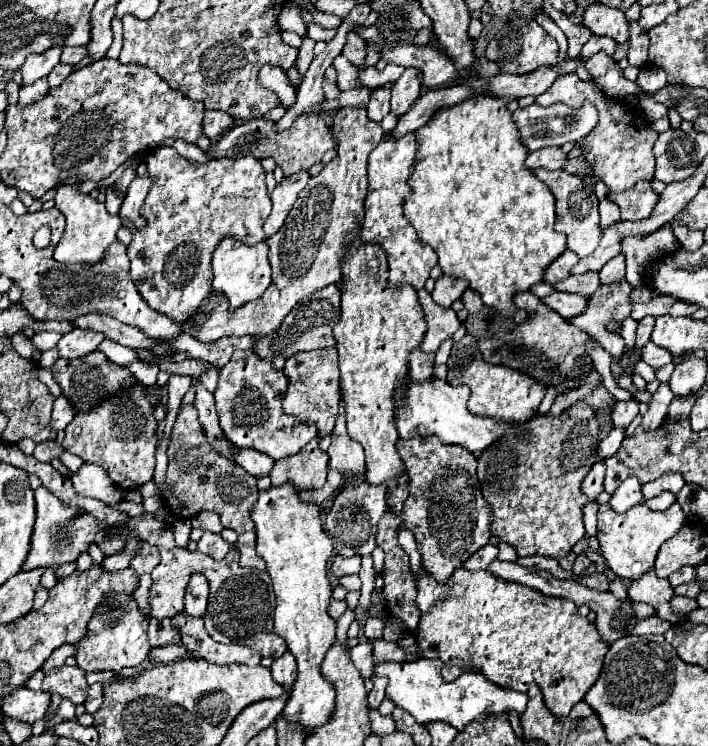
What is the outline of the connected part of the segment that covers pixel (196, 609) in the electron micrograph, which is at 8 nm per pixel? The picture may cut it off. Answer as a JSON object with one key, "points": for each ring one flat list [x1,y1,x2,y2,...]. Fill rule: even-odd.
{"points":[[193,576,189,582,187,594,185,594,185,614,187,616,203,616,207,608,207,596,209,596,209,584,203,576]]}

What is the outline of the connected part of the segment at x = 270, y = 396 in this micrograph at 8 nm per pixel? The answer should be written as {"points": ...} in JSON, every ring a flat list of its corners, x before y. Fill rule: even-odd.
{"points":[[237,350,219,372,219,386,215,390,217,414,225,436,239,448,253,448,269,454,273,460,289,458,317,436,315,424,305,424,283,412,283,398,287,392,287,376,275,370,271,362,257,358,251,350]]}

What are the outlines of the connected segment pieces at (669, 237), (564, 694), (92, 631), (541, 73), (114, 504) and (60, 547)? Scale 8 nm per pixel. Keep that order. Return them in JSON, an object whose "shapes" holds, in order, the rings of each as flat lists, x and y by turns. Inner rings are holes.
{"shapes":[[[669,224,661,226,657,232,645,238,627,236,623,240,623,254,627,258,627,282,633,288,647,284,649,276,655,272,663,256,673,254,679,248,679,242]],[[407,528,397,530,399,546,409,554,409,568,417,582,417,608,421,610,417,626,417,644,421,656,439,658,443,662,441,676,445,682,453,682,463,672,479,672,493,684,501,688,513,688,517,692,527,692,529,684,535,682,541,692,545,706,553,716,565,716,577,702,583,700,585,692,595,684,605,652,609,646,601,640,595,624,577,614,577,606,571,600,561,600,545,596,529,586,515,582,505,582,491,576,487,570,465,570,457,568,447,582,437,582,421,566,421,554,417,550,415,538]],[[131,594,111,596,97,608,93,618,89,620,89,630,85,640,79,642,77,664,85,668,85,672,99,672,99,670,121,670,125,666,139,666,151,650,147,640,147,618,141,614,137,602]],[[581,58,563,60,553,68,537,68,537,72,515,76,515,74,499,74,487,80,487,90,497,98,521,98,521,96,539,96,543,94,551,82,561,72,575,72,577,64,583,64]],[[83,464,73,476,71,482,75,486,75,492,79,496,89,496,89,498,97,498,101,502,105,502,107,506,125,512,129,516,137,516,143,514,143,506,137,502,129,502,123,498,123,490,117,488,117,484,113,484,109,480,109,476,95,464]],[[39,486,35,490,35,506,37,506,37,520,35,520,35,530,33,530,33,540,31,540,31,552,29,558,25,560,25,568,37,568,37,566,55,566,55,564,65,564,71,560,77,560,79,552,87,550,89,542,99,544,99,548,103,550,105,556,117,554,123,550,125,540,129,536,135,536,133,532,129,532,129,528,121,528,121,534,111,532,107,538,107,532,101,532,101,528,97,528,97,522,91,520,91,516,79,514,73,508,65,508,61,504,61,500,57,500,47,488]]]}

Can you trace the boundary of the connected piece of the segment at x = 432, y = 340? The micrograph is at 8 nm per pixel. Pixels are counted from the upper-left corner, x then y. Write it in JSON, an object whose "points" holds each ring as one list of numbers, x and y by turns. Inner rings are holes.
{"points":[[419,290,417,295,427,320,427,332,425,332,425,340,421,348,423,352,437,352,437,348,461,328,461,320,451,308,445,310,437,306,429,292]]}

